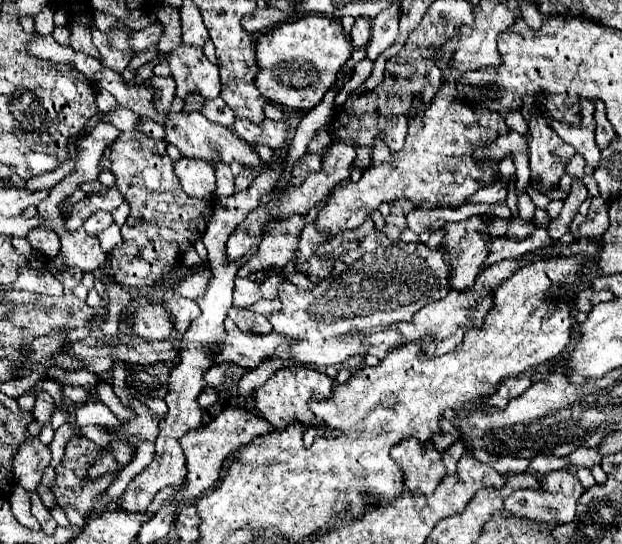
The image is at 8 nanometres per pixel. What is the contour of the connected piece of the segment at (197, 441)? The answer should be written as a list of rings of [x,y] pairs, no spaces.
[[[225,407],[217,415],[217,419],[213,419],[207,425],[201,425],[201,429],[193,429],[193,433],[187,433],[181,439],[181,449],[185,451],[185,457],[187,457],[187,479],[179,487],[161,489],[155,495],[151,507],[159,509],[167,503],[173,503],[173,505],[179,505],[179,503],[185,503],[185,501],[189,503],[189,501],[195,501],[201,495],[205,495],[215,485],[215,481],[219,479],[219,471],[221,471],[221,465],[227,459],[227,455],[231,451],[239,449],[241,445],[251,443],[261,433],[267,433],[267,421],[265,419],[259,419],[257,415],[253,415],[244,408]]]

